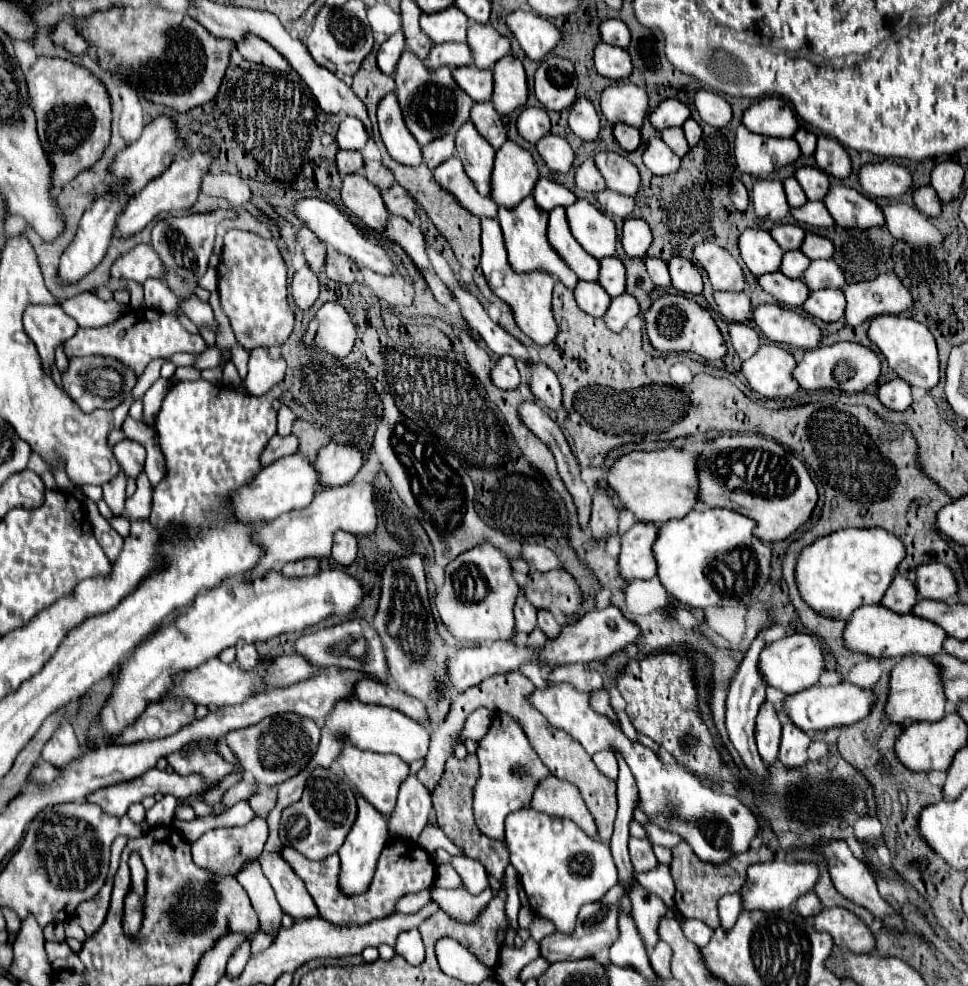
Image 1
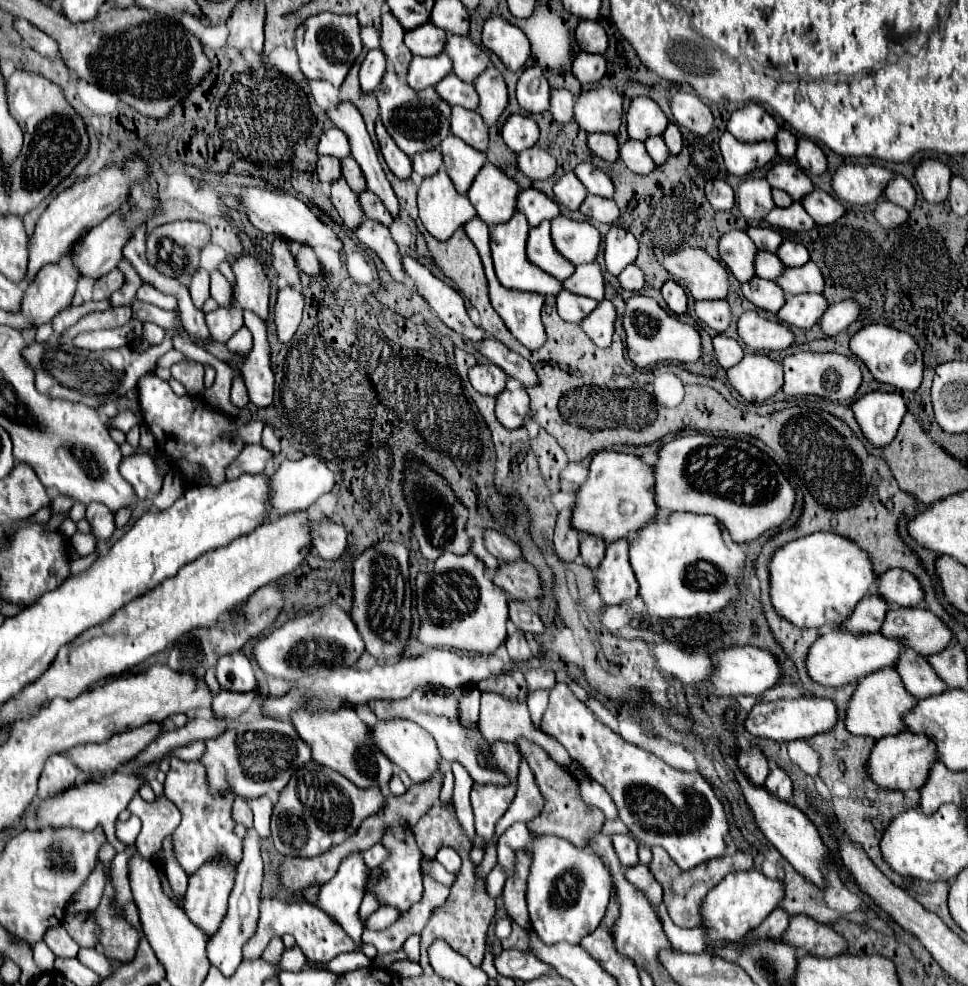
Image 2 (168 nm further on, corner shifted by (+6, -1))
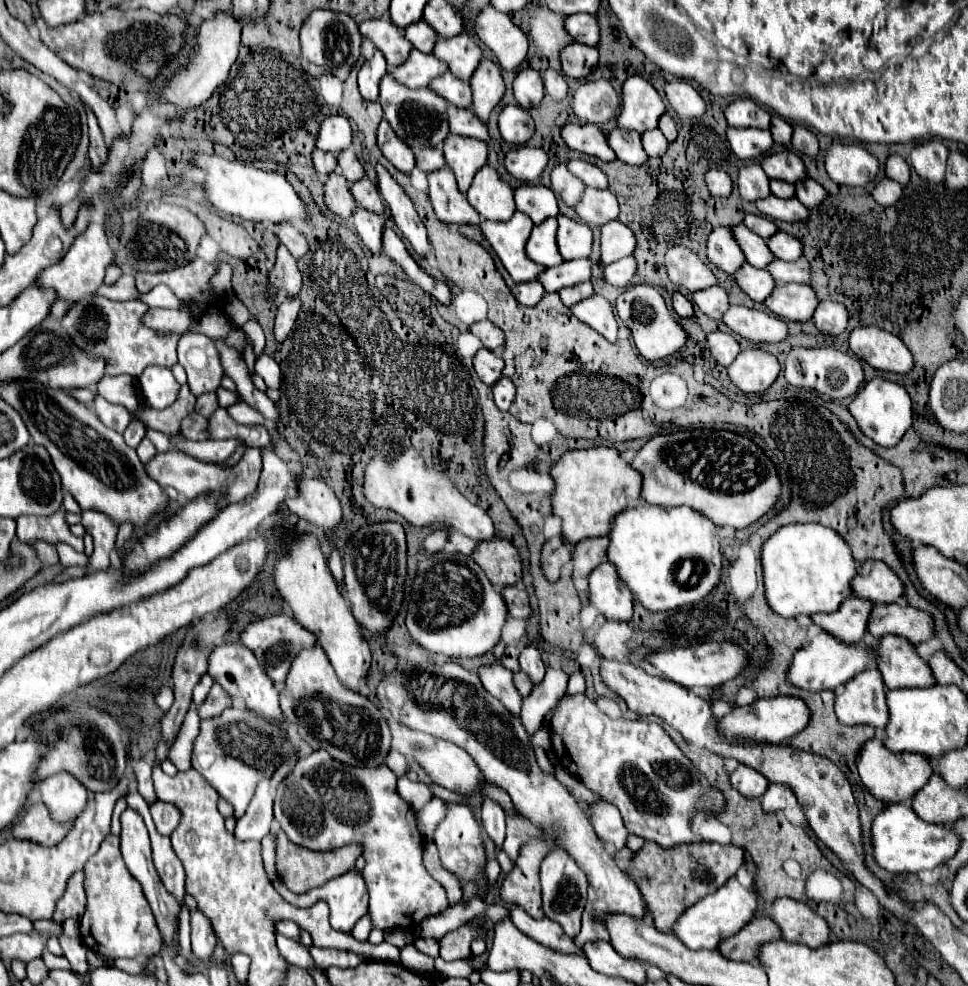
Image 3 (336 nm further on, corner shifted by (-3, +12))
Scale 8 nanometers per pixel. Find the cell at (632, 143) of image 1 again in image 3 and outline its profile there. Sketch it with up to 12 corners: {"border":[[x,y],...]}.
{"border":[[565,125],[563,141],[603,161],[615,159],[597,125]]}

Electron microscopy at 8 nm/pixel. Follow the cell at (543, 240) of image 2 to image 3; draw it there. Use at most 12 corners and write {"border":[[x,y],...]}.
{"border":[[557,219],[533,227],[527,255],[539,265],[561,265]]}

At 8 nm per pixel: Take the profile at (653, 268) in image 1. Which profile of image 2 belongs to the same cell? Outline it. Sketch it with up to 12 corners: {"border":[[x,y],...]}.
{"border":[[636,264],[618,274],[624,290],[644,288],[642,270]]}

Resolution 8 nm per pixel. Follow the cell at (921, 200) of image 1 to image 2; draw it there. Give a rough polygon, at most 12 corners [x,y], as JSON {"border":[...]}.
{"border":[[894,176],[884,194],[890,202],[912,210],[916,192],[904,176]]}

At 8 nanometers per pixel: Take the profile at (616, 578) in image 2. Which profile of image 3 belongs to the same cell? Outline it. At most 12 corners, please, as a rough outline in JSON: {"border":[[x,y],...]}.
{"border":[[615,565],[589,575],[591,603],[609,621],[629,621],[633,593]]}

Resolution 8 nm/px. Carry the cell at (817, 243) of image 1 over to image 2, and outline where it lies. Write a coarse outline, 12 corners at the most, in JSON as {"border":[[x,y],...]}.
{"border":[[784,240],[776,250],[780,262],[804,266],[808,250],[792,240]]}

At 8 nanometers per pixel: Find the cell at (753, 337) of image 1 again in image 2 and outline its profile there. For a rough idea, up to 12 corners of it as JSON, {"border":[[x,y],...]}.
{"border":[[724,336],[712,338],[716,360],[724,370],[744,356],[736,340]]}

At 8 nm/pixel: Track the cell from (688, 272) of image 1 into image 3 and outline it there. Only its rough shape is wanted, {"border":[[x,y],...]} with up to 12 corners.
{"border":[[679,291],[673,307],[679,317],[693,315],[693,303]]}

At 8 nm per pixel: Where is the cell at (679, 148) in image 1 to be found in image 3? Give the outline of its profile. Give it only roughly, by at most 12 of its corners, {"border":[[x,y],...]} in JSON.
{"border":[[659,129],[643,133],[649,157],[665,155],[669,141]]}

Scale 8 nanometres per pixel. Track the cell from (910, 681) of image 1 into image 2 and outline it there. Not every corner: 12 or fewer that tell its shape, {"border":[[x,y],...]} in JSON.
{"border":[[894,668],[862,678],[844,728],[874,740],[900,734],[910,698]]}

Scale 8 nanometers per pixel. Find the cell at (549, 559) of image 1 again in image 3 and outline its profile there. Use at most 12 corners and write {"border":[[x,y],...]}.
{"border":[[413,449],[375,457],[365,495],[417,527],[439,523],[475,541],[497,537],[469,503]]}

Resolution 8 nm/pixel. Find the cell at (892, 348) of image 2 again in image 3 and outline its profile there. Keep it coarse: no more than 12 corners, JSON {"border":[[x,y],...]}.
{"border":[[875,325],[853,329],[849,349],[879,371],[915,365],[903,339]]}

